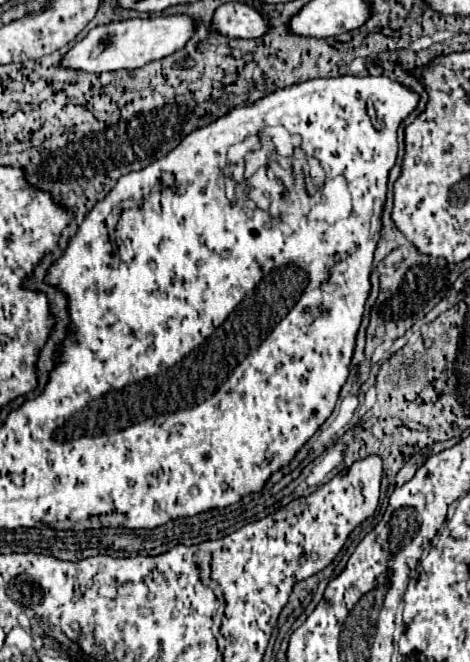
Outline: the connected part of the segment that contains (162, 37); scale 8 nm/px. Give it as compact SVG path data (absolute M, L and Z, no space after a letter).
M158 16L158 18L132 18L124 22L110 22L92 28L86 38L76 42L60 60L62 68L84 70L84 72L112 72L112 70L134 70L152 60L160 60L176 50L184 48L194 34L194 20L190 16Z

